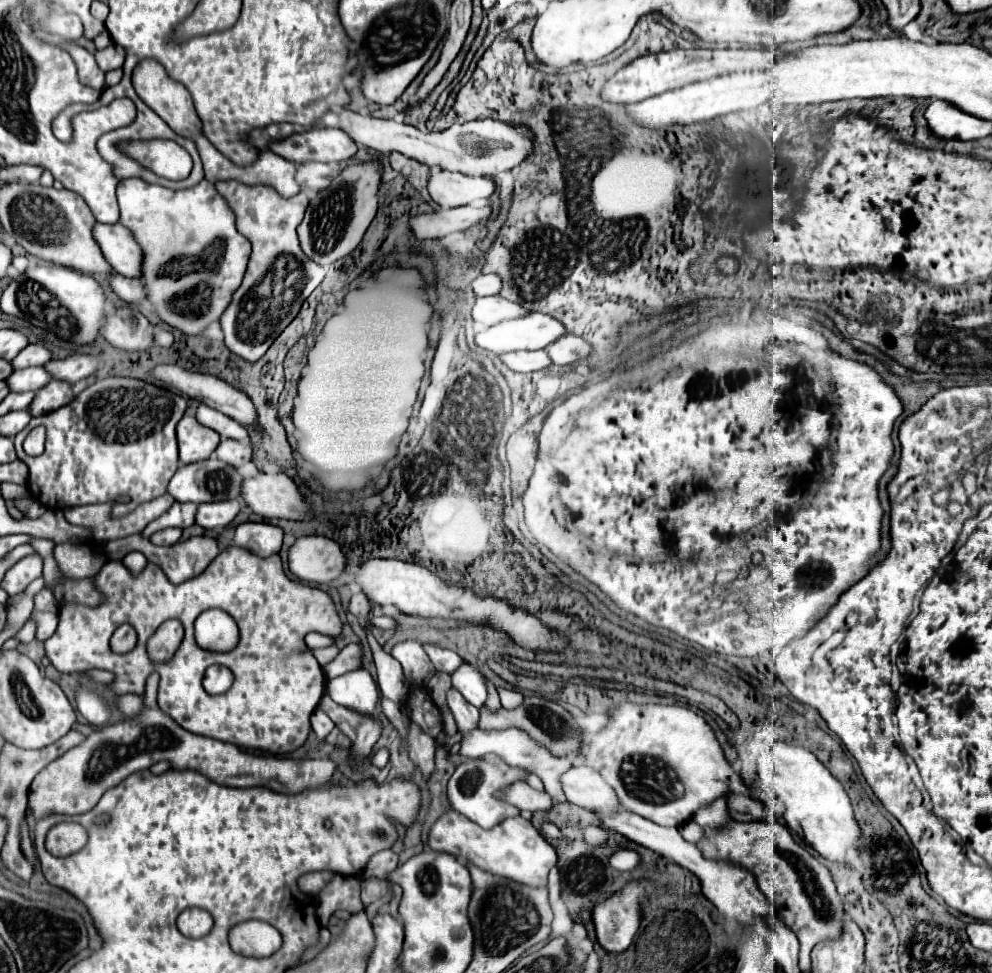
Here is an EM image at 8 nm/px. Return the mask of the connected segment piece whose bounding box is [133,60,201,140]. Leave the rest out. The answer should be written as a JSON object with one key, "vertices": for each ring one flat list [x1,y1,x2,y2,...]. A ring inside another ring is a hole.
{"vertices":[[141,60,135,66,135,70,133,70,133,88,139,94,139,98,151,110,155,110,169,124,169,128,173,132,177,132,179,136,191,140,191,132,201,132,201,120,195,112,191,94,185,90,185,86,181,86,179,82,173,82,173,78,169,78,165,68,157,60]]}

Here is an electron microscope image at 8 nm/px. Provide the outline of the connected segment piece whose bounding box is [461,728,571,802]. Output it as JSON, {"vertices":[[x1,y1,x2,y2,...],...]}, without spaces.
{"vertices":[[507,728,507,730,499,730,499,732,483,732,483,730,471,730,469,734,463,734,463,740,461,740,461,756,465,758,477,758,477,756,483,756,483,754,497,754,501,756,507,764,511,766,519,766,519,768,527,768,529,772,537,774,543,784,545,784,545,790,557,798,557,802,565,802,565,792,561,790,561,774,565,774,565,770,571,768,571,760,569,758,555,758,551,756,551,752,543,746,539,746,529,734,525,734,523,730,517,730,517,728]]}

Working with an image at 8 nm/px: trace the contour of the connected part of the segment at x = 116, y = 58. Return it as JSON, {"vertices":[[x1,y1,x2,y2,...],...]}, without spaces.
{"vertices":[[111,44,107,46,105,50,99,50,95,52,95,58,97,58,97,64,101,70,115,70,115,68,121,68,123,66,123,60,125,60,125,50,117,44]]}

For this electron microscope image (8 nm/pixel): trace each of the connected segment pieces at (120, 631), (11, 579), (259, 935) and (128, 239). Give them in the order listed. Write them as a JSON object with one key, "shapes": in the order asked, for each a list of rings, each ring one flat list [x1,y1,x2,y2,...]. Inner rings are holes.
{"shapes":[[[121,626,117,628,113,640,111,640,111,648,113,652,129,652,135,648,135,642,137,642,137,634,131,626]],[[27,556,27,558,21,558,15,566,11,566,1,582,1,588,9,594,9,596,15,596,19,592,23,592,35,578,41,576,41,568,43,568,43,562,39,556]],[[249,920,233,926,229,930,229,946,231,950,241,950,245,956,271,956,275,950,257,950,259,940,275,940,281,942,281,934,267,922],[241,940,245,940,245,950,241,950]],[[95,224,93,236,115,272,125,274,127,278,141,276,143,254,129,228,125,228,123,224]]]}

